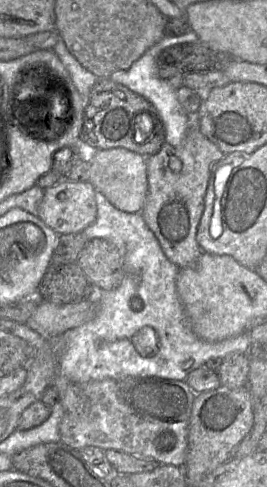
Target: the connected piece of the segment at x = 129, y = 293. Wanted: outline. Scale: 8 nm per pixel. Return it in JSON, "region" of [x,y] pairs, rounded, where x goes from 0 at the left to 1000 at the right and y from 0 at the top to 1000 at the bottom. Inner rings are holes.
{"region":[[[356,392],[356,411],[360,452],[307,478],[330,495],[356,489],[397,491],[461,511],[468,565],[438,591],[363,595],[367,641],[341,659],[258,676],[232,688],[187,690],[202,692],[184,704],[217,735],[217,770],[292,791],[333,782],[517,772],[693,782],[719,762],[764,752],[790,735],[835,735],[861,725],[925,727],[936,706],[933,680],[816,702],[753,698],[723,684],[659,593],[674,550],[622,528],[584,485],[547,462],[528,435],[479,437],[438,429],[375,392]],[[539,674],[573,674],[592,690],[588,710],[566,721],[524,721],[502,706],[502,690]]]}

